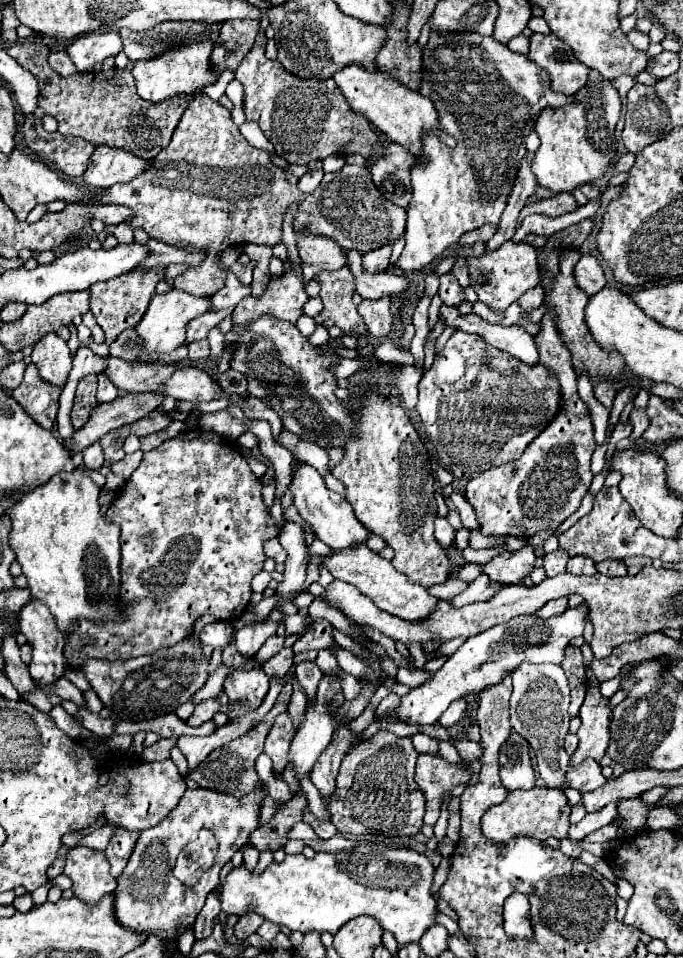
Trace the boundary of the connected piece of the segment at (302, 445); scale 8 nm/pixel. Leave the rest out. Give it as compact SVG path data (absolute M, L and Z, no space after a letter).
M284 427L280 429L280 435L276 437L276 441L278 441L282 447L286 447L296 459L312 465L322 477L324 477L326 473L330 473L330 469L328 469L328 463L330 463L328 451L322 449L322 447L318 447L316 443L304 441L304 439L296 437L294 433L288 433Z

